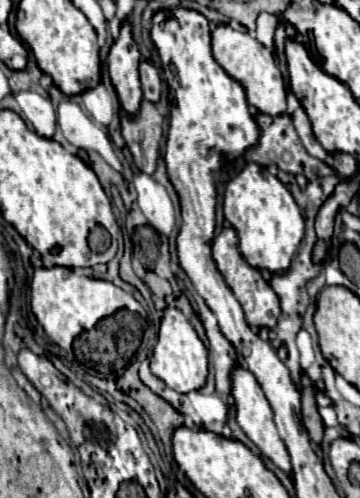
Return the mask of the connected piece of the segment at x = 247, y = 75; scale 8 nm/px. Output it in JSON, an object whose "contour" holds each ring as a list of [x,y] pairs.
{"contour":[[[217,25],[211,33],[211,45],[213,45],[213,57],[217,63],[233,77],[237,79],[245,93],[249,105],[257,107],[265,115],[281,115],[287,109],[285,103],[285,81],[281,71],[277,69],[273,55],[269,49],[265,49],[257,39],[253,39],[249,33],[241,33],[229,25]]]}

